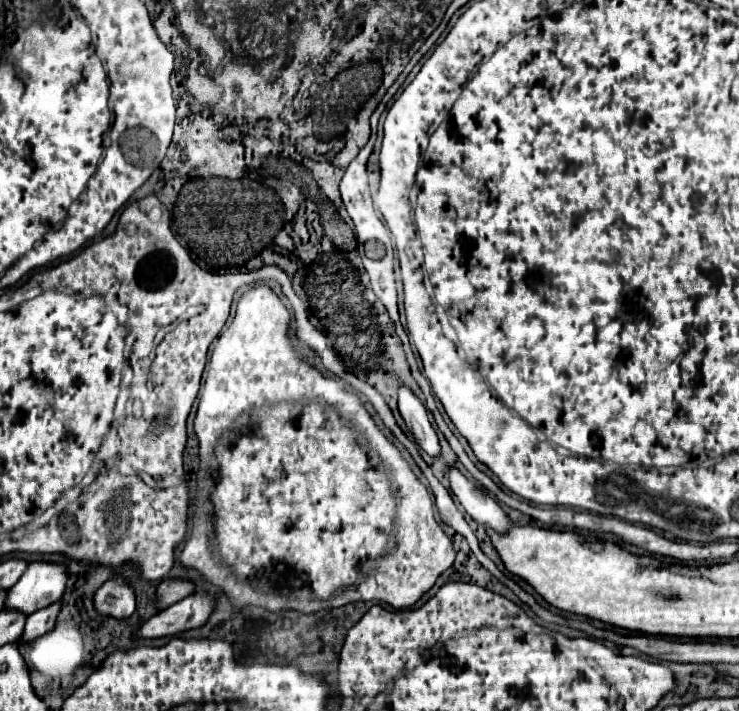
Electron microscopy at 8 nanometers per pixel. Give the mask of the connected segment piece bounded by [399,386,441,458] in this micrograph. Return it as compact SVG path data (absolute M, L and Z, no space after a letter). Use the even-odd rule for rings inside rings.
M405 386L399 388L399 412L413 434L413 440L421 450L425 450L433 458L441 458L441 446L437 432L433 430L429 418L427 418L427 408L423 402Z

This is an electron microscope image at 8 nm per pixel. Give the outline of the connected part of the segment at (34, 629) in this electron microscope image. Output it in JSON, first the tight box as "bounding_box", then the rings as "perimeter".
{"bounding_box":[23,600,61,642],"perimeter":[[[61,600],[53,602],[51,606],[45,606],[41,610],[35,610],[33,614],[29,614],[27,624],[25,624],[25,632],[23,632],[23,642],[31,642],[33,638],[39,638],[41,634],[53,630],[55,620],[61,612]]]}

